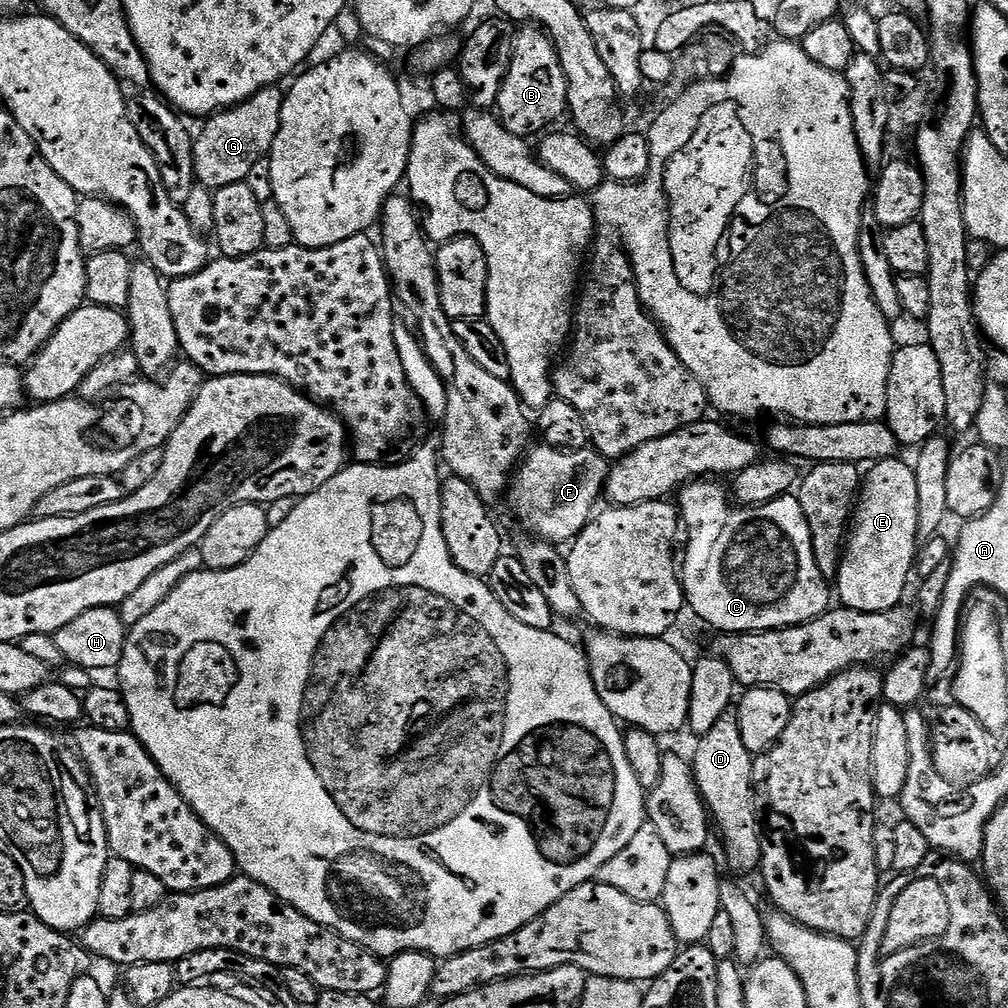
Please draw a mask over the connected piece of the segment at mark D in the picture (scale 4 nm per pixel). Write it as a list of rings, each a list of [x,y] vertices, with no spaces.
[[[735,711],[724,712],[709,732],[695,742],[696,753],[690,756],[693,778],[715,831],[716,828],[720,831],[724,856],[734,871],[755,873],[760,866],[760,825],[756,822],[756,806],[752,803],[754,756],[742,746]]]

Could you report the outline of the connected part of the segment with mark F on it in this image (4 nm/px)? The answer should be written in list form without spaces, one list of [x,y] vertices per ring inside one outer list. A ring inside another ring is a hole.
[[[540,442],[527,449],[514,475],[510,480],[510,487],[506,492],[506,501],[512,507],[514,515],[520,519],[520,524],[528,532],[533,532],[535,539],[547,542],[553,546],[567,545],[576,539],[576,535],[588,525],[597,511],[596,499],[601,499],[604,484],[608,481],[609,461],[591,447],[580,448],[576,452],[566,452],[562,448],[552,448]]]

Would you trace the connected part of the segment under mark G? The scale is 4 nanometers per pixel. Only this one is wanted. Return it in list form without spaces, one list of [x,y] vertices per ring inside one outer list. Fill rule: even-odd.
[[[273,86],[258,90],[244,104],[235,104],[203,121],[204,129],[195,133],[192,141],[194,174],[199,187],[215,190],[222,186],[245,183],[254,162],[265,159],[274,146],[274,138],[282,122],[282,106],[286,92]]]

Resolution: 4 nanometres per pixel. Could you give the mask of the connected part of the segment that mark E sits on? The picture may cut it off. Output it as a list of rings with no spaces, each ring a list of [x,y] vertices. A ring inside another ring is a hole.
[[[900,458],[873,463],[863,477],[840,568],[834,577],[834,592],[839,603],[855,612],[892,612],[904,596],[908,576],[910,580],[914,572],[918,555],[917,530],[915,467],[911,463],[903,464]]]

